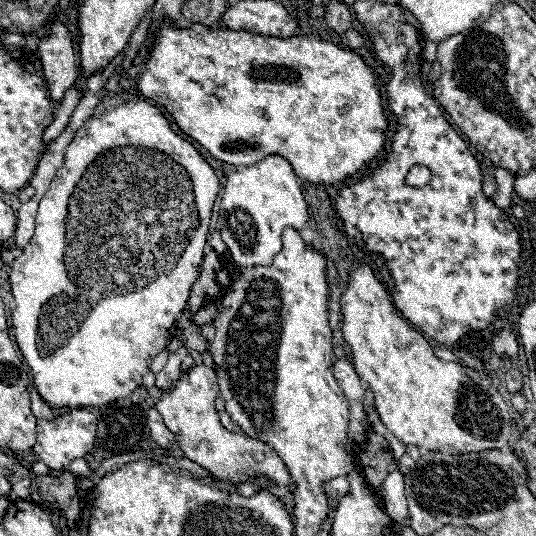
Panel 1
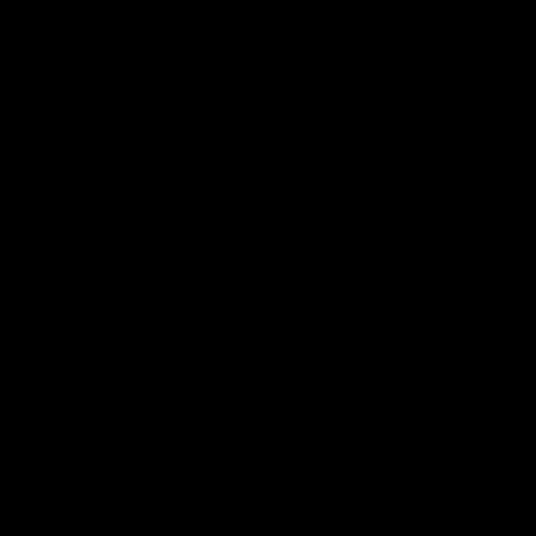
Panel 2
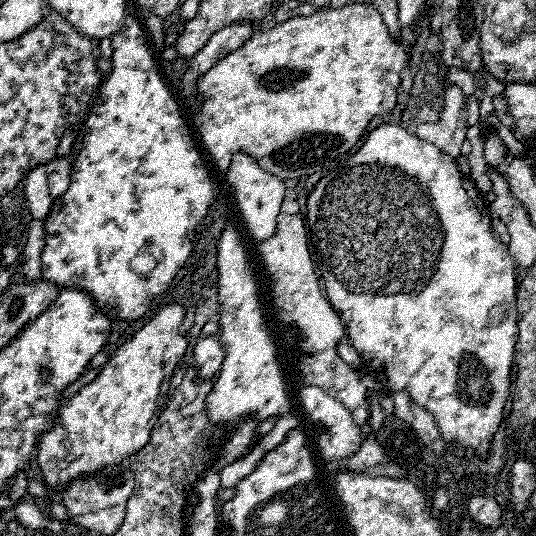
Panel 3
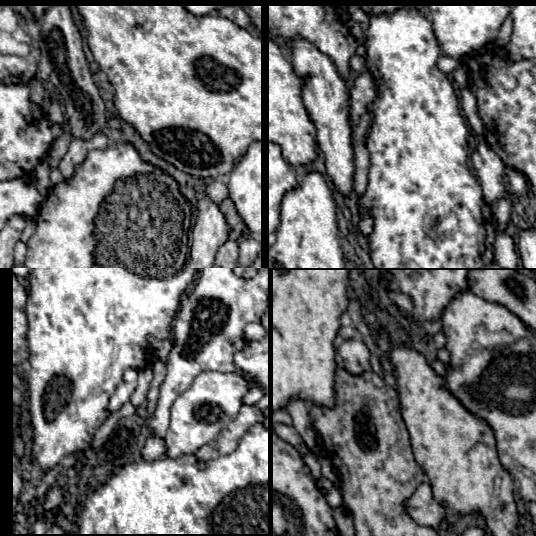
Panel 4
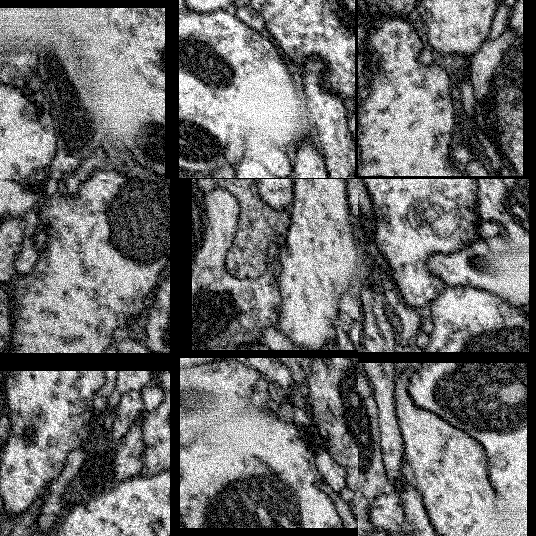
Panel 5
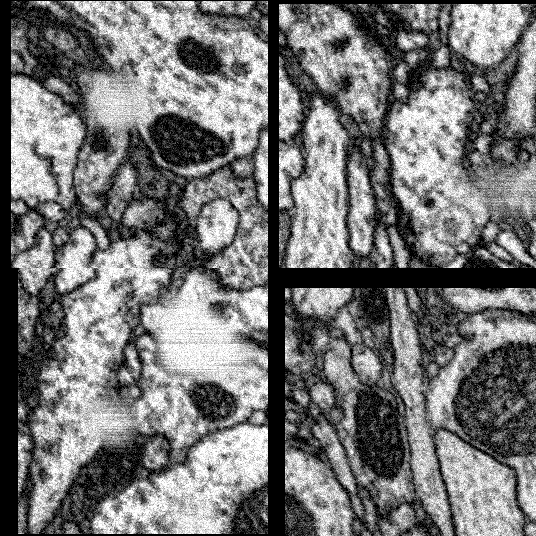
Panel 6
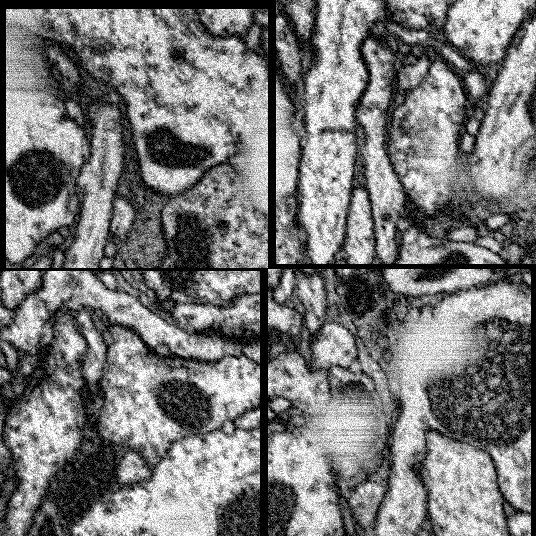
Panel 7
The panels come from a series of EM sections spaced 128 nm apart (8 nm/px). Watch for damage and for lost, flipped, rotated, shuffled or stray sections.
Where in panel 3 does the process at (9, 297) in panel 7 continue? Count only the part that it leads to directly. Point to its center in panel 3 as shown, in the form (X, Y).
(524, 243)

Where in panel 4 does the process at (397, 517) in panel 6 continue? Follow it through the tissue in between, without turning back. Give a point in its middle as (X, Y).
(423, 508)

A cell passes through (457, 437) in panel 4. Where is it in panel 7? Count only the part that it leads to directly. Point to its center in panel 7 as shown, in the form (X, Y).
(466, 509)

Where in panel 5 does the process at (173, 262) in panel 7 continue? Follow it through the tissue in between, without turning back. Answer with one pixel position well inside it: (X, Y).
(259, 224)

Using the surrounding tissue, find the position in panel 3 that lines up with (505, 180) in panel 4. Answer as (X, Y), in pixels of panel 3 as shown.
(42, 170)

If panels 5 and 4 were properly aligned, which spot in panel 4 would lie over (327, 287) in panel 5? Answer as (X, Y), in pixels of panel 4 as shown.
(319, 297)

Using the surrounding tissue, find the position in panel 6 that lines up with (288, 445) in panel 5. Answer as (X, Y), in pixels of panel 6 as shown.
(303, 472)

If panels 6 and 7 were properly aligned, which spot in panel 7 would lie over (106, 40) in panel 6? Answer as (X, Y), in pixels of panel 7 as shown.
(102, 48)

